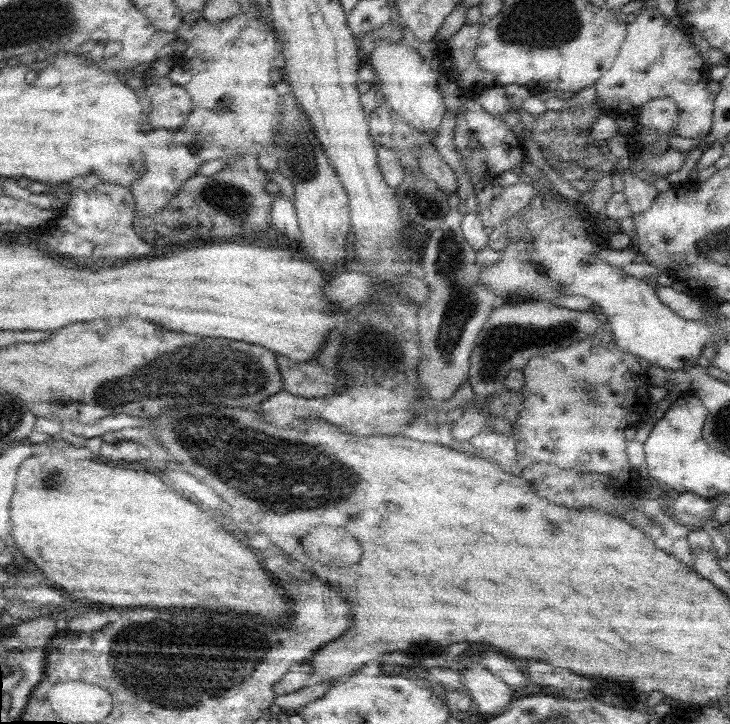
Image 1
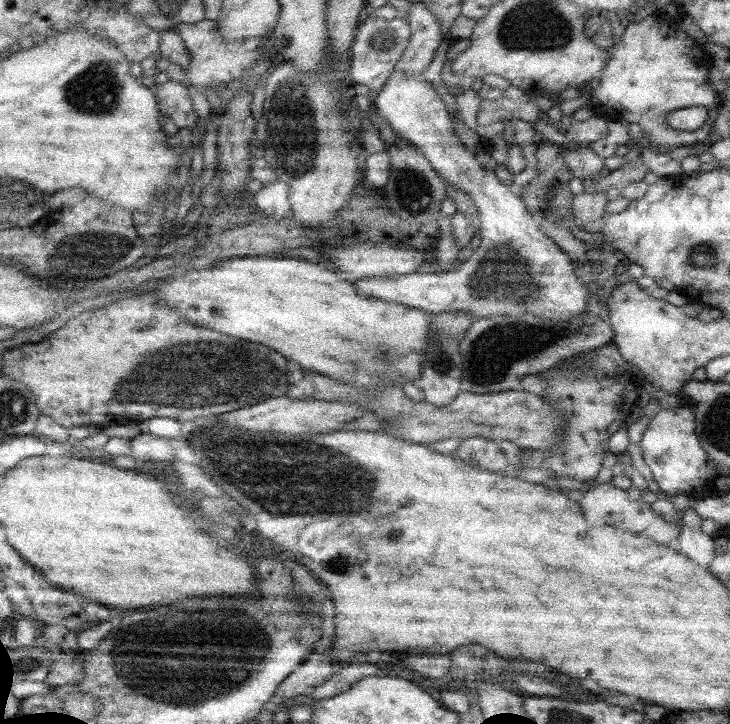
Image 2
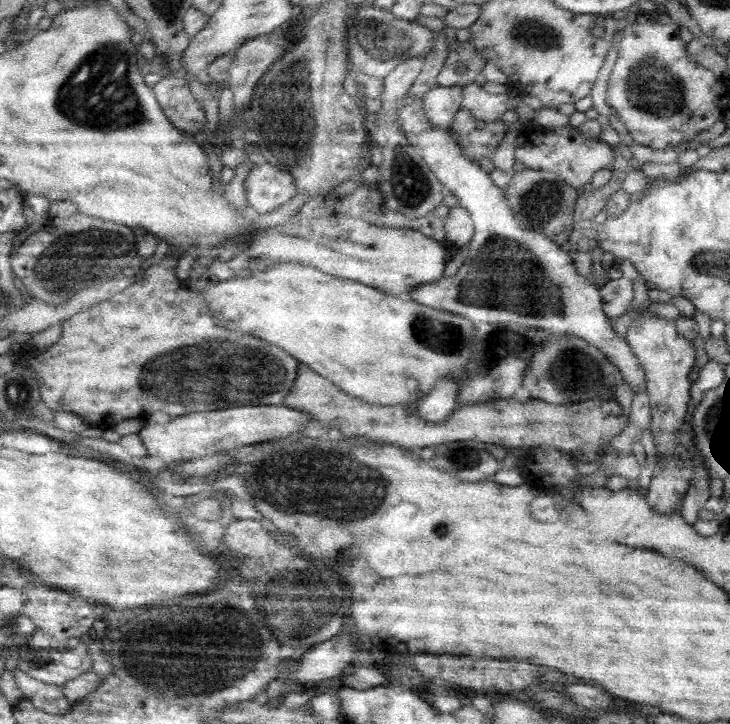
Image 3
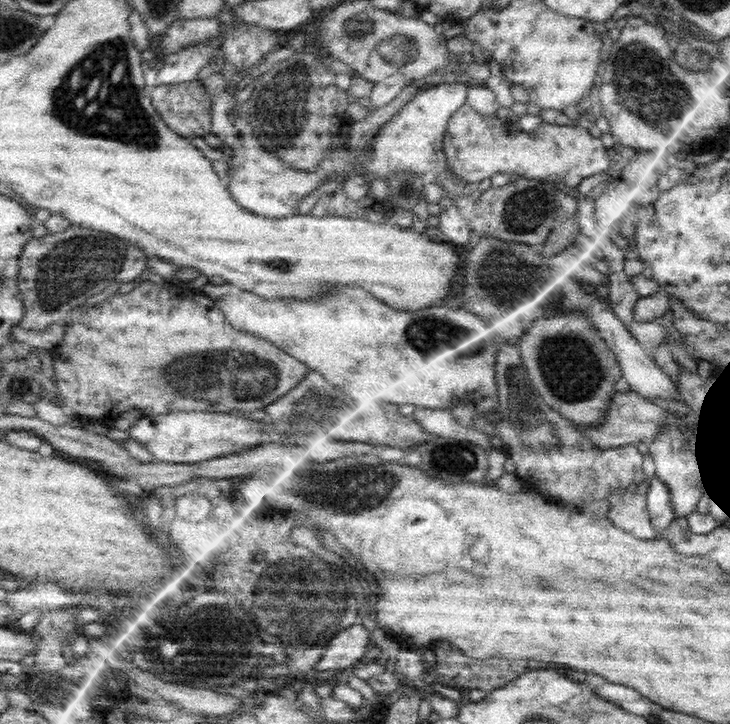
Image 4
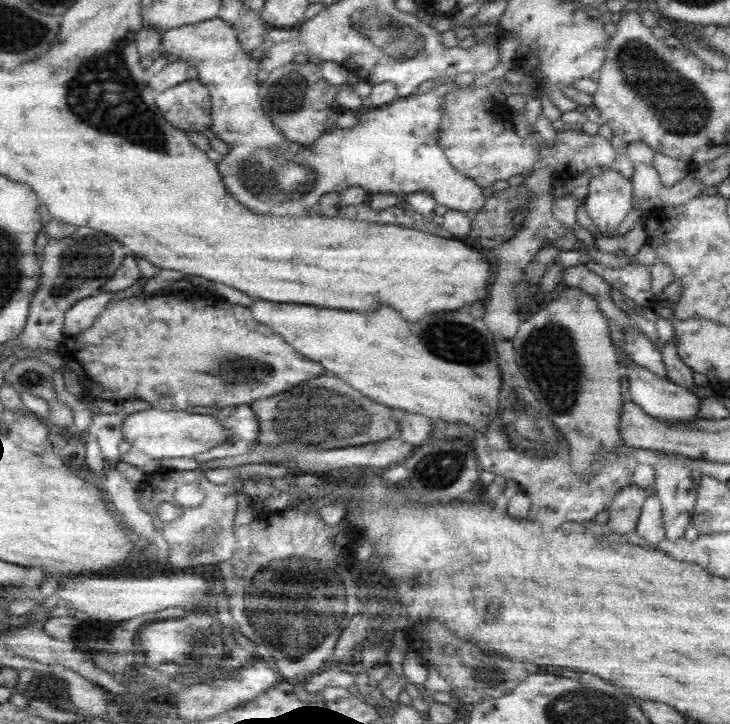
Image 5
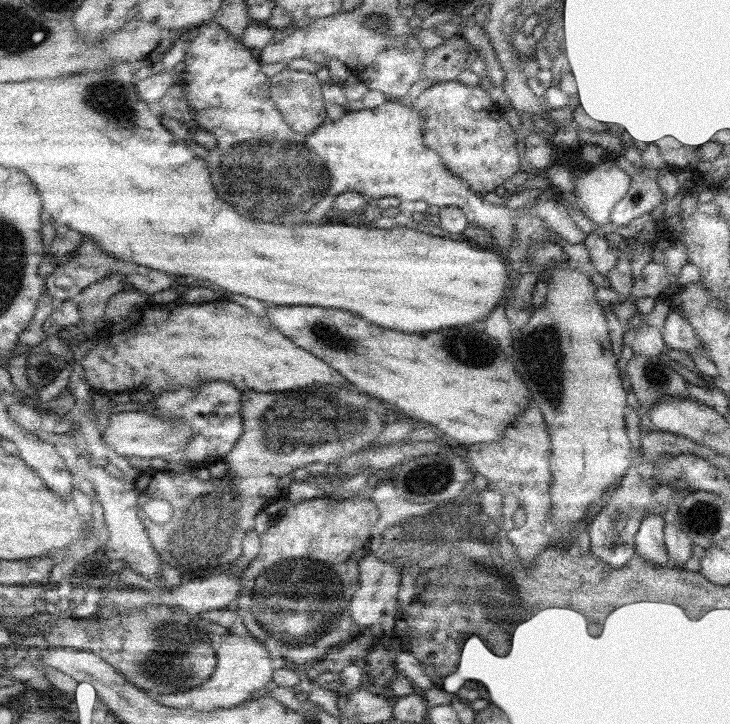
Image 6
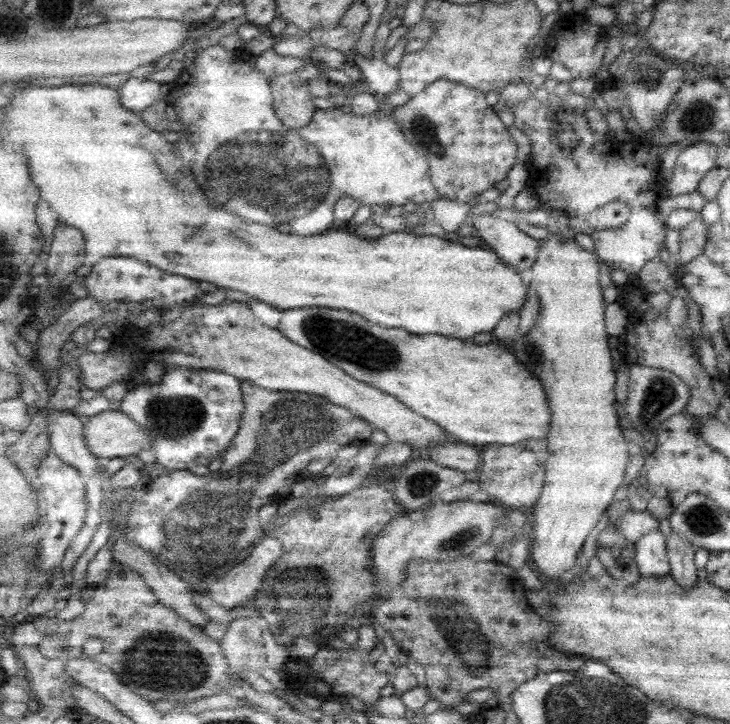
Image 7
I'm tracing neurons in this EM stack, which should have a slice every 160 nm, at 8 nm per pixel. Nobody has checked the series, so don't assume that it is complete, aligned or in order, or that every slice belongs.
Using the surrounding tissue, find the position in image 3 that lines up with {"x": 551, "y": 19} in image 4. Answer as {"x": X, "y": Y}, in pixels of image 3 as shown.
{"x": 555, "y": 15}

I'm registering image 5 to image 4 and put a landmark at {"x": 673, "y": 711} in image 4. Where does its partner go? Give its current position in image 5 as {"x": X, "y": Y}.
{"x": 669, "y": 715}

